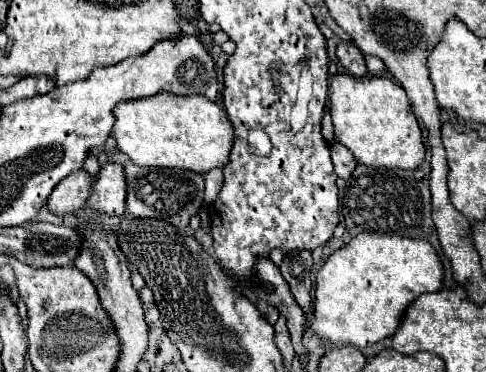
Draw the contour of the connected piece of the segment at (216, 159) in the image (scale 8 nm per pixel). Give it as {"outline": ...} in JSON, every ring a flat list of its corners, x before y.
{"outline":[[159,92,149,98,119,102,113,110,113,138,117,148,137,166,185,168,199,174,223,166,233,146,233,126,225,110,205,96,177,96]]}

